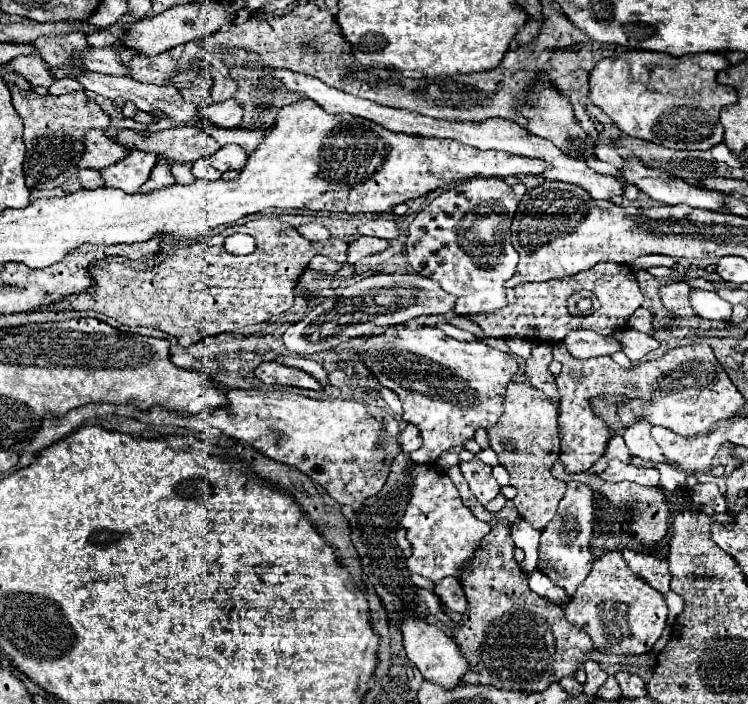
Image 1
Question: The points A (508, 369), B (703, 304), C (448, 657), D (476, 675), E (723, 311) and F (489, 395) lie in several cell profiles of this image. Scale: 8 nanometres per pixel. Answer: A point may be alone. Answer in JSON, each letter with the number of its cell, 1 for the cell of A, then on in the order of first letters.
{"A":1,"B":2,"C":3,"D":4,"E":2,"F":1}

